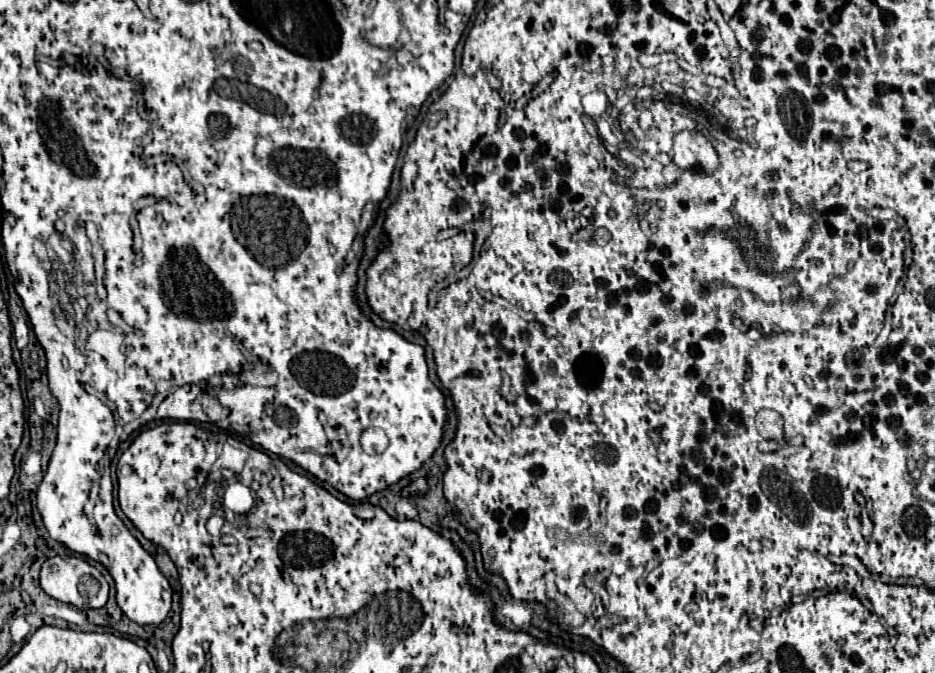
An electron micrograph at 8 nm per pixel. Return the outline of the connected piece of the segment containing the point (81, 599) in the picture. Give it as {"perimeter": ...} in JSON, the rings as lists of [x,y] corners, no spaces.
{"perimeter":[[[53,556],[53,558],[47,558],[41,566],[39,580],[41,580],[41,588],[51,598],[55,598],[59,602],[65,602],[65,604],[73,604],[81,610],[101,608],[101,606],[105,606],[107,596],[109,596],[109,584],[103,578],[103,574],[79,556]]]}

